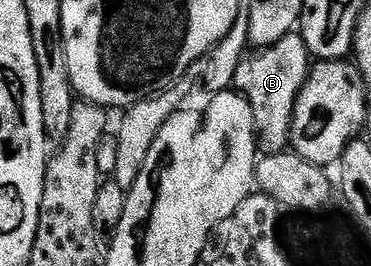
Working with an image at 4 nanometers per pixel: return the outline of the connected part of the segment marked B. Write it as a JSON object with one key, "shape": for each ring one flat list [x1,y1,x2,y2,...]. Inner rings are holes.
{"shape":[[292,31,289,35,277,39,277,43,264,49,255,49,250,55,244,56,237,67,233,85,242,93,253,111,255,143,262,156,268,157,288,148,297,95,307,81,312,64,313,58,307,44,303,42,302,33]]}

